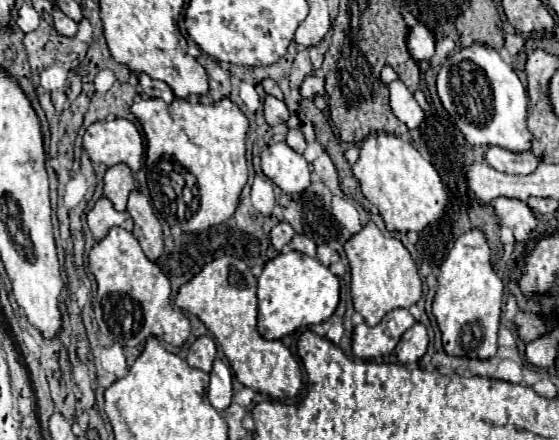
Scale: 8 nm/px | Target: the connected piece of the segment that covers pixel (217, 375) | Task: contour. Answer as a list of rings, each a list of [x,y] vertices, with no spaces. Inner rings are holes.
[[[216,360],[210,372],[208,400],[218,412],[226,410],[232,402],[232,372],[222,360]]]

